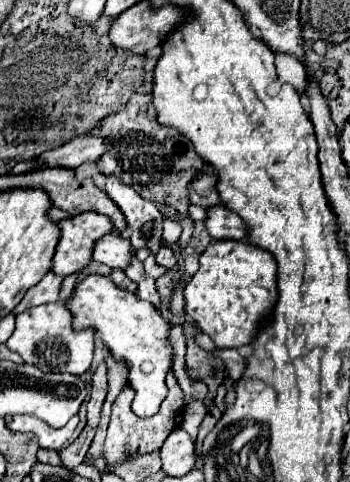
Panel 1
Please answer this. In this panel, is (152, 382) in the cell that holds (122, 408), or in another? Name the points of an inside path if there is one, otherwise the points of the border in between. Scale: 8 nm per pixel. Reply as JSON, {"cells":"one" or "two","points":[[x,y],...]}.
{"cells":"two","points":[[127,383],[130,383],[132,385],[132,388],[135,390],[135,398],[132,404],[132,410],[134,411],[134,414],[143,417]]}

